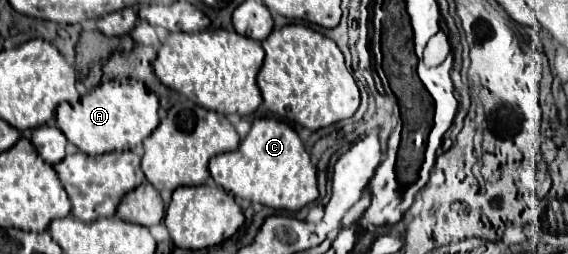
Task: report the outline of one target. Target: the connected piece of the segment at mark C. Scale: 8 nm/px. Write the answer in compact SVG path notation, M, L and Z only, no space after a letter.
M255 119L249 135L241 141L241 145L231 153L223 153L223 155L213 157L209 163L209 171L211 171L213 181L219 187L223 187L225 191L229 191L231 195L241 197L241 199L249 199L253 203L261 203L261 205L267 205L273 209L299 211L319 197L317 167L311 163L311 155L305 151L295 129L283 121L277 121L277 119Z

